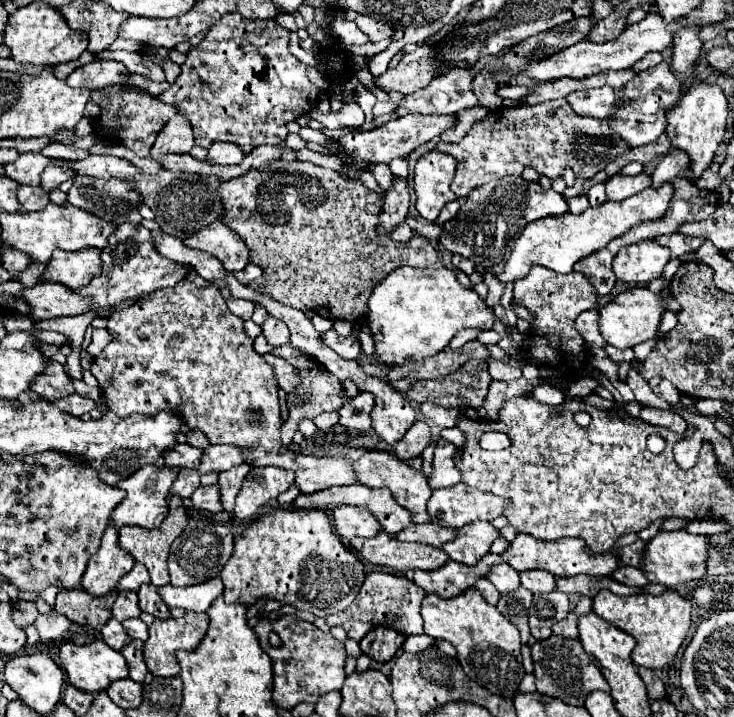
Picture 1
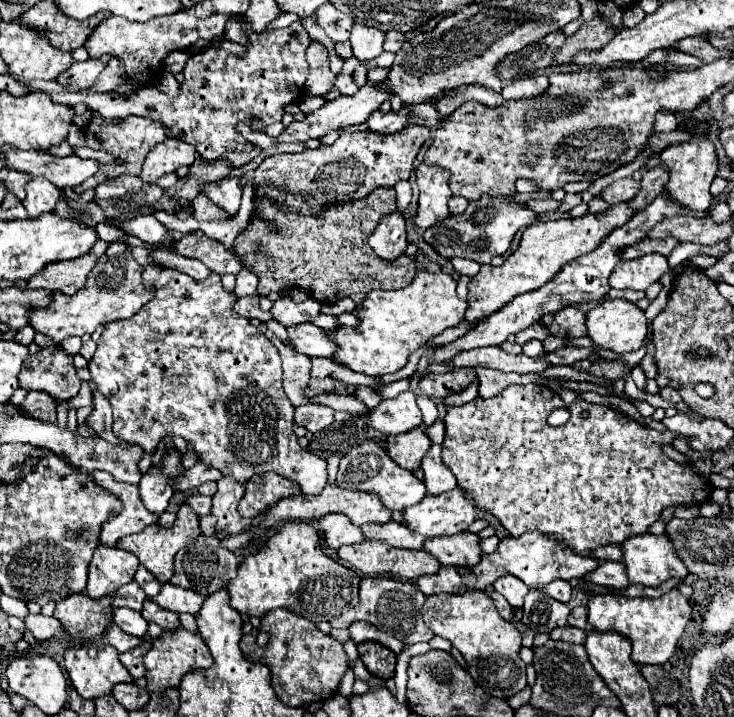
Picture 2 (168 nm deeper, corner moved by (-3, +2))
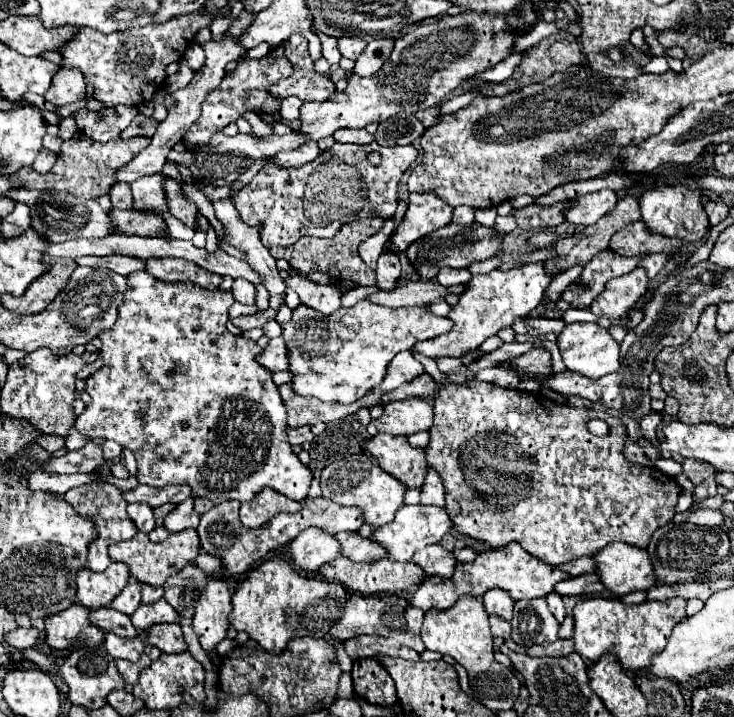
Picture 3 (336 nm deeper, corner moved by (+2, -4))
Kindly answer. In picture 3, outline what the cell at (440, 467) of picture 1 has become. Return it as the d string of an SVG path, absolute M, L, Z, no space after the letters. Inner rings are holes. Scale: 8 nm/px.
M428 470L428 476L424 480L422 486L422 504L428 506L444 506L444 486L442 486L442 478L438 476L436 470Z

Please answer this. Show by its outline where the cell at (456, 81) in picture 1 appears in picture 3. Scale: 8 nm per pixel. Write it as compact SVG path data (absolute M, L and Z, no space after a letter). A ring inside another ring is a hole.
M342 128L334 132L334 140L340 144L370 144L374 140L372 134L366 130L352 130L352 128Z

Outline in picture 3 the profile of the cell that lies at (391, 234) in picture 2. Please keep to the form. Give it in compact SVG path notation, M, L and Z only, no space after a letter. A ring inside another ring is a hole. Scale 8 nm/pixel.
M382 252L376 268L376 286L380 290L394 290L400 276L400 258L394 252Z

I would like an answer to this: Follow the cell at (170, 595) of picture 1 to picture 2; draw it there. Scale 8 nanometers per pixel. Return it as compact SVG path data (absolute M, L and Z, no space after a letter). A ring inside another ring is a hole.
M171 582L161 584L159 594L153 598L161 608L173 610L177 614L181 612L189 612L189 614L197 614L201 610L201 604L205 602L205 596L199 596L199 592L191 592L179 586L173 586Z

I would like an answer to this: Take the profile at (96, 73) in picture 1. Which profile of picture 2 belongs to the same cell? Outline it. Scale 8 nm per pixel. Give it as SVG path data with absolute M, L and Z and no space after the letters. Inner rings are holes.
M87 60L87 62L73 62L59 78L57 82L69 90L77 92L81 88L89 88L95 78L105 70L105 64L101 60Z

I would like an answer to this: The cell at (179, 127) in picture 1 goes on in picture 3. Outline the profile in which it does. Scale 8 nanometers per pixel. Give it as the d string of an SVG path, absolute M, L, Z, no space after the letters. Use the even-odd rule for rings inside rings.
M154 174L154 176L146 176L146 178L138 178L138 182L132 184L132 194L134 194L134 210L140 212L156 212L162 214L168 210L166 206L166 196L162 190L164 184L164 174Z

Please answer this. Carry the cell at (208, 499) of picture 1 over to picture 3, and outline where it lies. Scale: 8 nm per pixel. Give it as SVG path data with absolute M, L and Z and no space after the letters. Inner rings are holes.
M188 498L184 502L180 502L166 518L164 518L164 528L174 534L186 528L196 528L198 526L200 516L194 512L194 500Z

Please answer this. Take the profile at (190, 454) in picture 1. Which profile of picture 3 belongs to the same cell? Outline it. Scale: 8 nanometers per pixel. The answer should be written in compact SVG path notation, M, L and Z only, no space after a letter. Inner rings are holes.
M128 504L128 514L130 514L130 520L134 522L134 526L142 532L150 532L154 530L154 514L152 514L152 508L146 506L146 504Z

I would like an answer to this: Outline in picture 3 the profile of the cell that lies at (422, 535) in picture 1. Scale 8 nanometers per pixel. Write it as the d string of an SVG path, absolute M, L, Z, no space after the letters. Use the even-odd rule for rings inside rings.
M356 532L336 534L336 540L342 546L342 556L352 562L374 562L386 556L386 550L370 538L362 538Z

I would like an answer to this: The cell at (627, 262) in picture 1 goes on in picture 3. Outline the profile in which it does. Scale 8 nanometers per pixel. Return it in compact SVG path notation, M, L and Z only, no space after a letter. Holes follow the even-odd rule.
M634 268L630 274L606 282L604 292L590 304L590 312L608 320L618 320L634 310L636 302L648 290L648 276L644 268Z

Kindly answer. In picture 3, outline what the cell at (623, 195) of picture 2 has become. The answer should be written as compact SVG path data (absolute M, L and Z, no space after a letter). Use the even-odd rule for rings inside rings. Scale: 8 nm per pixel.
M600 190L576 198L570 206L564 206L562 214L566 222L574 226L588 226L588 224L596 224L602 216L606 216L616 206L616 202L618 198L614 190Z

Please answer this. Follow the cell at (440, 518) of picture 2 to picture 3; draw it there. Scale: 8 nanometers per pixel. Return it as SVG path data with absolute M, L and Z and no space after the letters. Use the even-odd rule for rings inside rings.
M416 504L416 506L402 506L394 520L388 522L386 526L382 528L376 528L372 532L372 540L382 544L382 548L388 552L388 558L394 560L394 562L408 562L414 554L414 550L418 548L424 548L424 546L430 546L430 544L438 544L440 538L450 532L452 528L452 522L446 514L444 508L436 508L436 506L422 506L422 504Z

